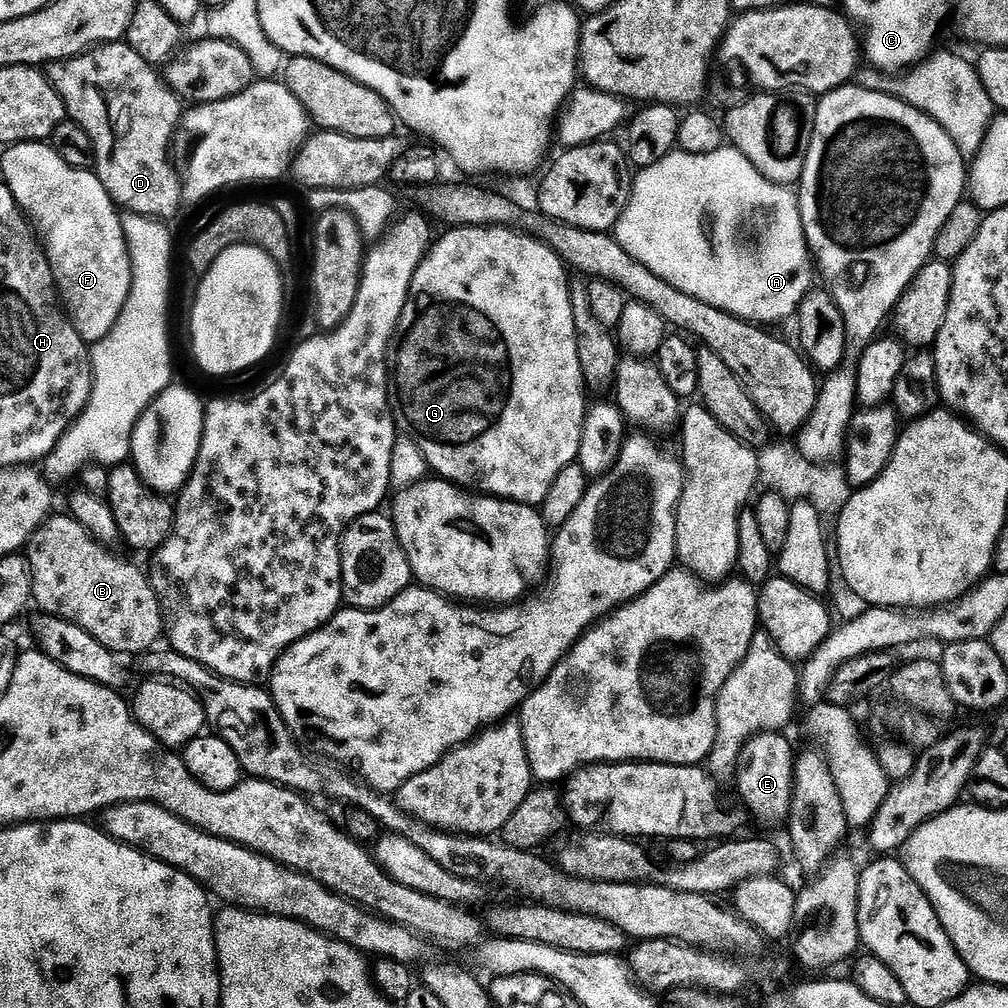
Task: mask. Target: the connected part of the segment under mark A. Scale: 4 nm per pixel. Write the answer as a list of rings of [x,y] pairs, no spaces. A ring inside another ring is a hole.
[[[731,146],[714,150],[714,154],[686,154],[674,150],[666,158],[662,158],[662,162],[654,162],[654,166],[639,169],[632,182],[632,197],[628,200],[628,205],[620,216],[620,221],[616,223],[614,235],[622,246],[622,250],[626,250],[626,254],[630,254],[635,260],[642,262],[642,266],[646,266],[651,272],[658,274],[658,278],[668,280],[670,286],[674,286],[710,306],[721,308],[723,312],[729,312],[740,320],[747,320],[749,324],[772,326],[768,324],[788,320],[791,316],[793,319],[799,313],[802,298],[806,298],[806,294],[813,287],[814,260],[810,255],[808,239],[804,237],[799,195],[787,184],[770,182],[741,152]]]

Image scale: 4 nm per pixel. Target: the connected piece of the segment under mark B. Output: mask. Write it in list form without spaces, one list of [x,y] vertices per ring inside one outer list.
[[[53,514],[44,521],[39,530],[32,535],[26,545],[26,559],[32,568],[32,595],[35,607],[40,607],[44,614],[57,616],[72,624],[82,626],[90,638],[98,638],[102,646],[121,657],[136,656],[139,652],[148,654],[165,635],[164,615],[160,609],[160,600],[152,588],[147,571],[135,568],[128,560],[119,560],[114,553],[99,540],[95,540],[72,515]]]

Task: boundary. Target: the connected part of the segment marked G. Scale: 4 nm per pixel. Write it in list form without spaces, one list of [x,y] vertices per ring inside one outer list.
[[[456,226],[448,231],[441,240],[439,237],[433,243],[422,263],[415,265],[411,273],[412,285],[408,291],[408,301],[400,321],[396,323],[388,369],[388,405],[392,407],[392,420],[396,423],[397,433],[408,436],[414,446],[418,446],[429,469],[439,479],[449,480],[457,488],[471,490],[476,494],[539,506],[544,503],[546,494],[550,494],[554,478],[558,478],[566,466],[577,463],[586,415],[586,385],[578,358],[574,310],[570,306],[570,272],[549,244],[512,226]]]

